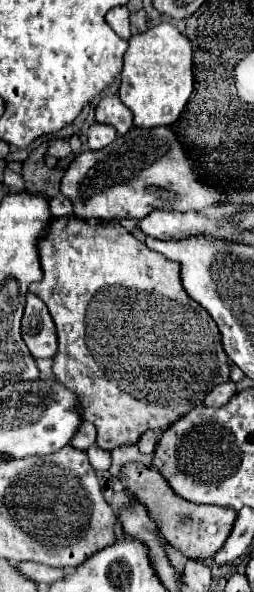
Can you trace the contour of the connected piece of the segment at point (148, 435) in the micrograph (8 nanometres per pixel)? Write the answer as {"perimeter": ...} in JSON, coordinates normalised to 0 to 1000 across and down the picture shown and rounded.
{"perimeter":[[[602,726],[571,730],[571,736],[555,736],[555,743],[547,743],[547,760],[563,767],[594,767],[618,753],[618,743],[626,743],[626,730],[602,730]]]}

